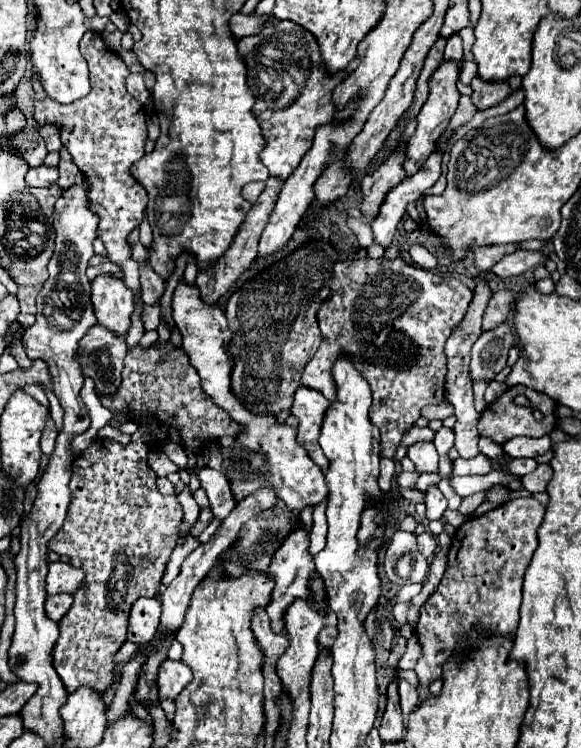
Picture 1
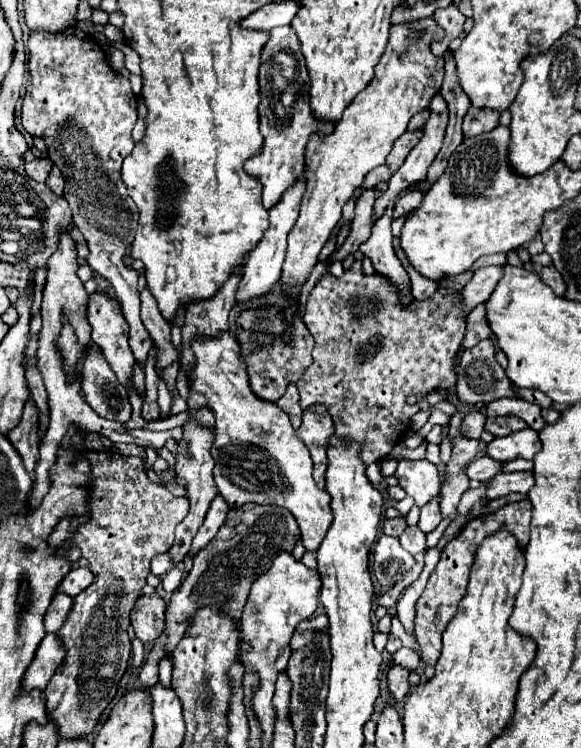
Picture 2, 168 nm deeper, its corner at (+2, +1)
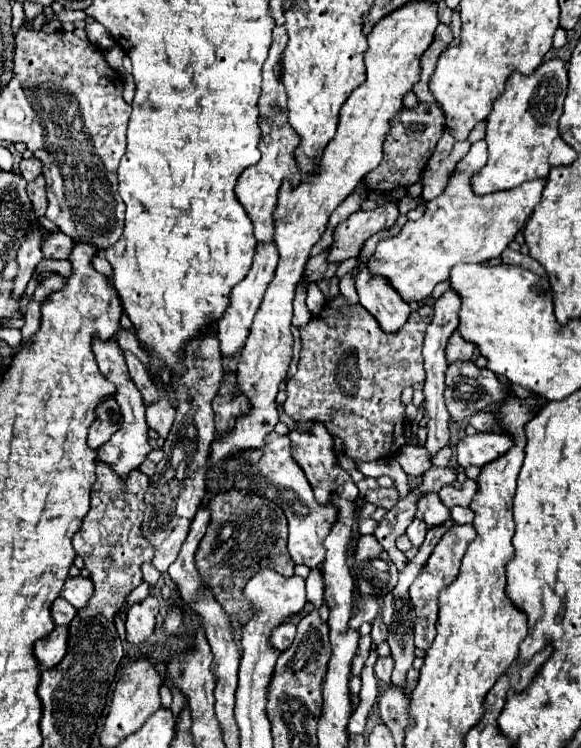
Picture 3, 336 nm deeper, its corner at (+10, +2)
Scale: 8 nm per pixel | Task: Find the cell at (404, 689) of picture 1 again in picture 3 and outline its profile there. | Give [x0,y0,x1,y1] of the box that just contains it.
[375,656,395,684]

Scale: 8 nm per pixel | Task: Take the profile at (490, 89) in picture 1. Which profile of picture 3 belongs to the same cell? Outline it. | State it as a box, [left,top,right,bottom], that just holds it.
[421,130,471,200]

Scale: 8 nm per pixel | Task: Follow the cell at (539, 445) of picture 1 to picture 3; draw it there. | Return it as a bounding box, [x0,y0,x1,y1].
[457,432,513,468]

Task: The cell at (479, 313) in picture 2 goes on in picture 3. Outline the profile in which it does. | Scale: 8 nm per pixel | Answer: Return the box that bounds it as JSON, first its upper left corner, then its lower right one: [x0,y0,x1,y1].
[447,330,477,362]

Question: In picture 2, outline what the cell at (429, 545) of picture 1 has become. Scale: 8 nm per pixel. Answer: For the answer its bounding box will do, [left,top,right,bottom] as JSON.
[401,527,425,555]

